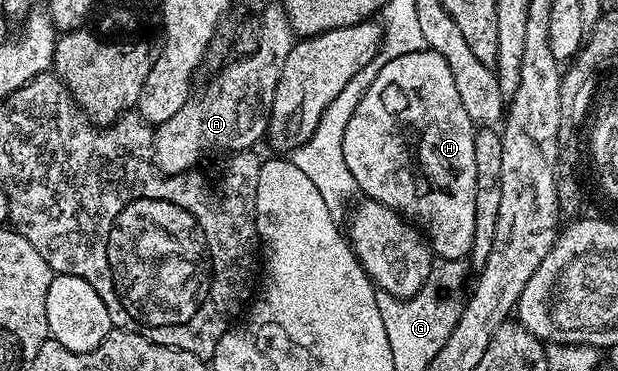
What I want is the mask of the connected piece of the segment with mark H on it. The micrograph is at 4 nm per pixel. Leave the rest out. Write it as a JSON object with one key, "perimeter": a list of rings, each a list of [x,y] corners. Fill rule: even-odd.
{"perimeter":[[[432,49],[420,52],[408,52],[408,56],[396,56],[372,80],[368,92],[356,104],[356,112],[352,112],[352,120],[348,120],[348,128],[344,128],[344,164],[348,164],[348,172],[352,172],[355,187],[362,190],[371,202],[379,202],[401,214],[409,220],[424,235],[430,244],[431,251],[438,258],[465,259],[472,248],[472,232],[476,228],[476,144],[474,143],[475,124],[460,101],[460,92],[456,89],[456,80],[452,80],[452,68],[448,68],[448,60]]]}

